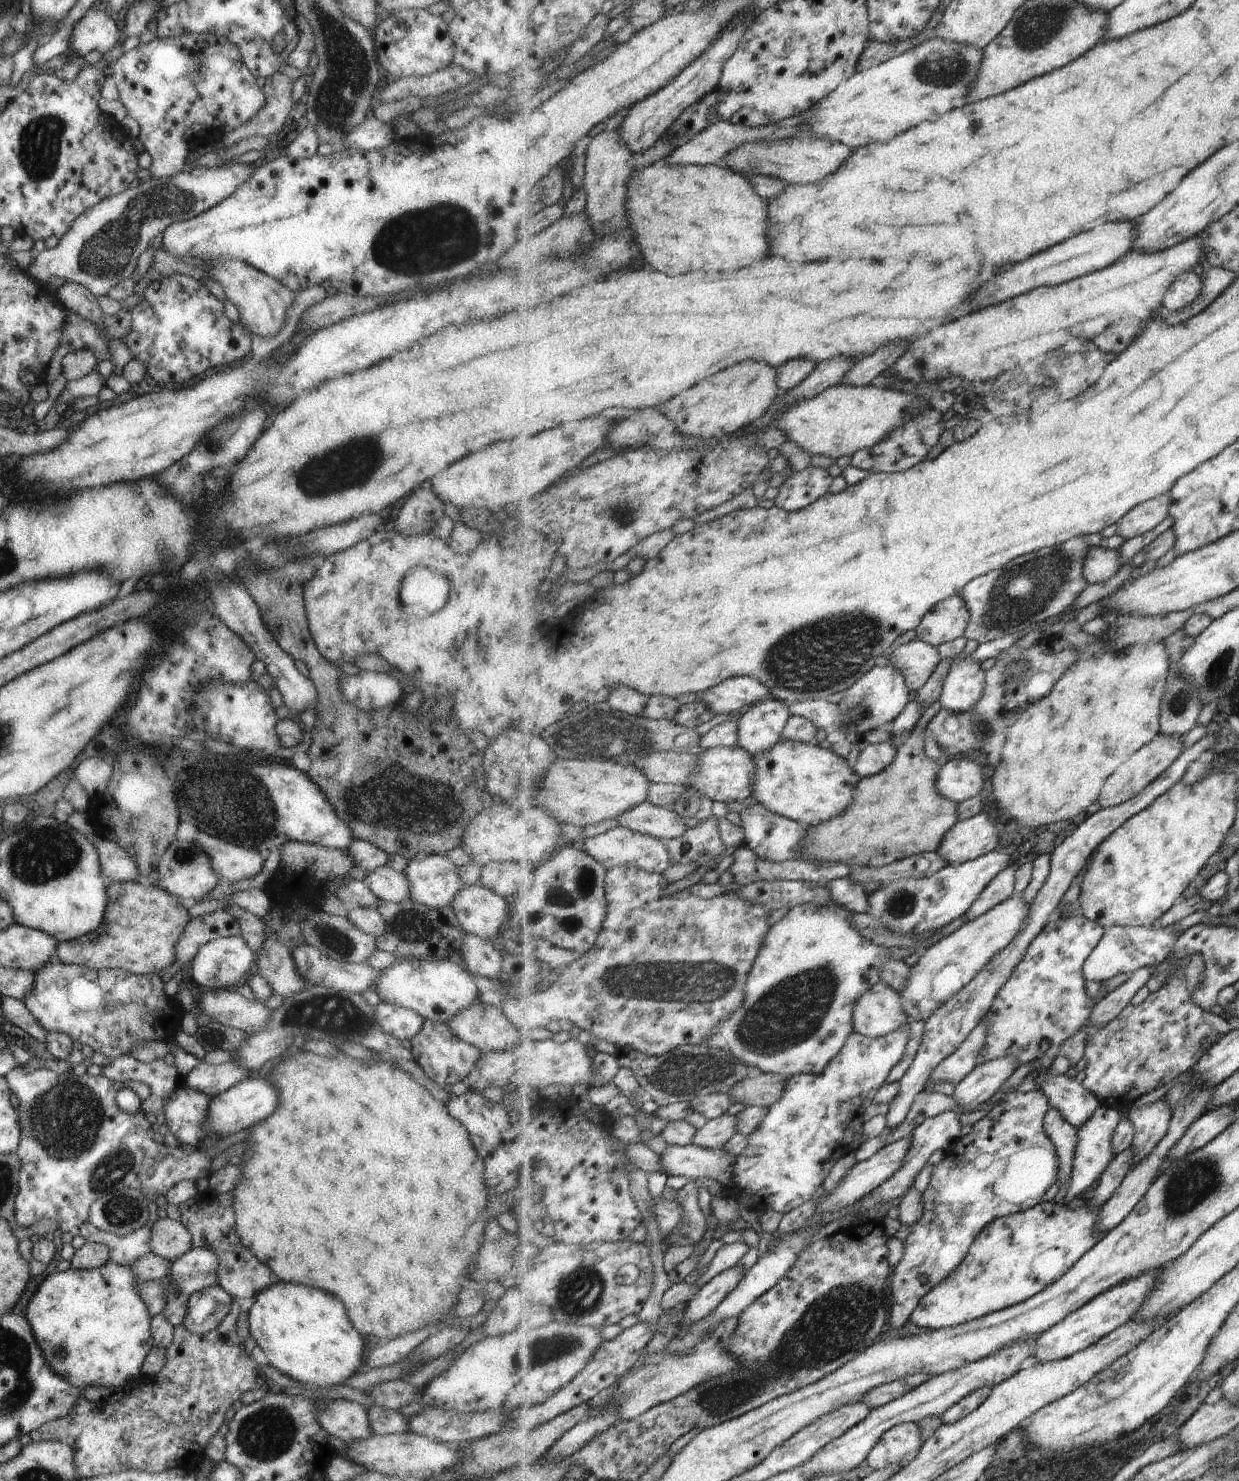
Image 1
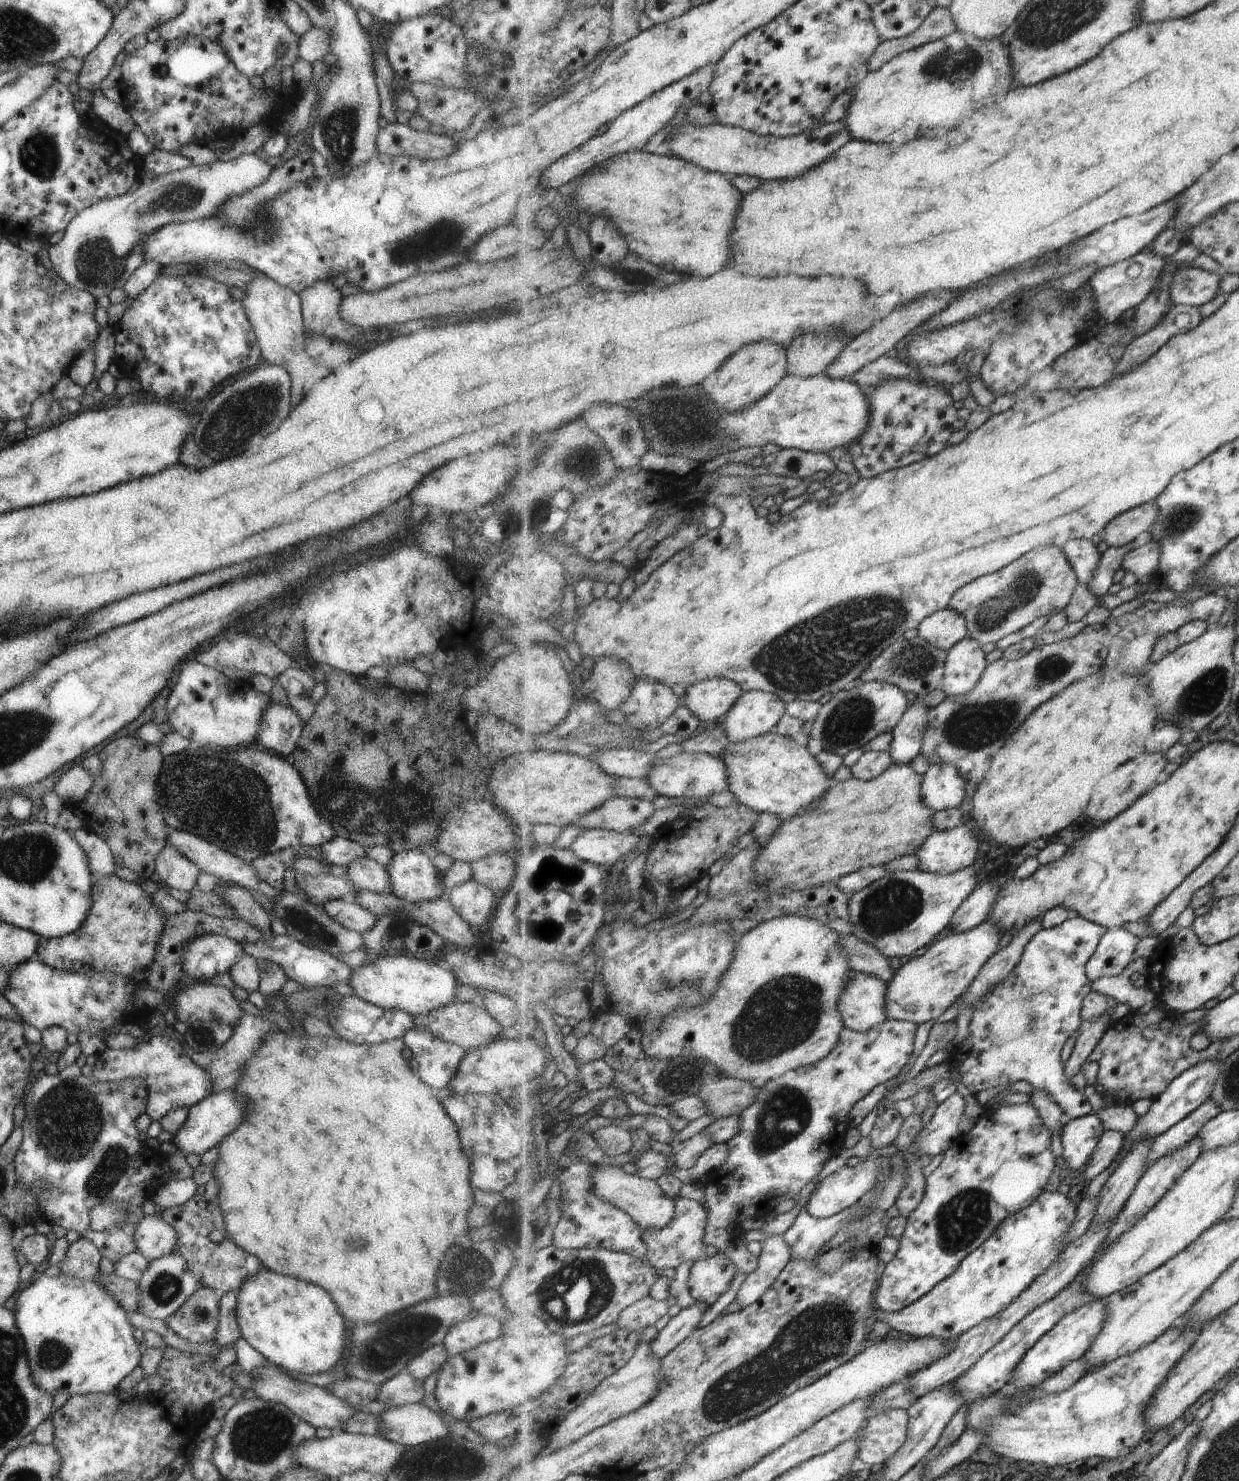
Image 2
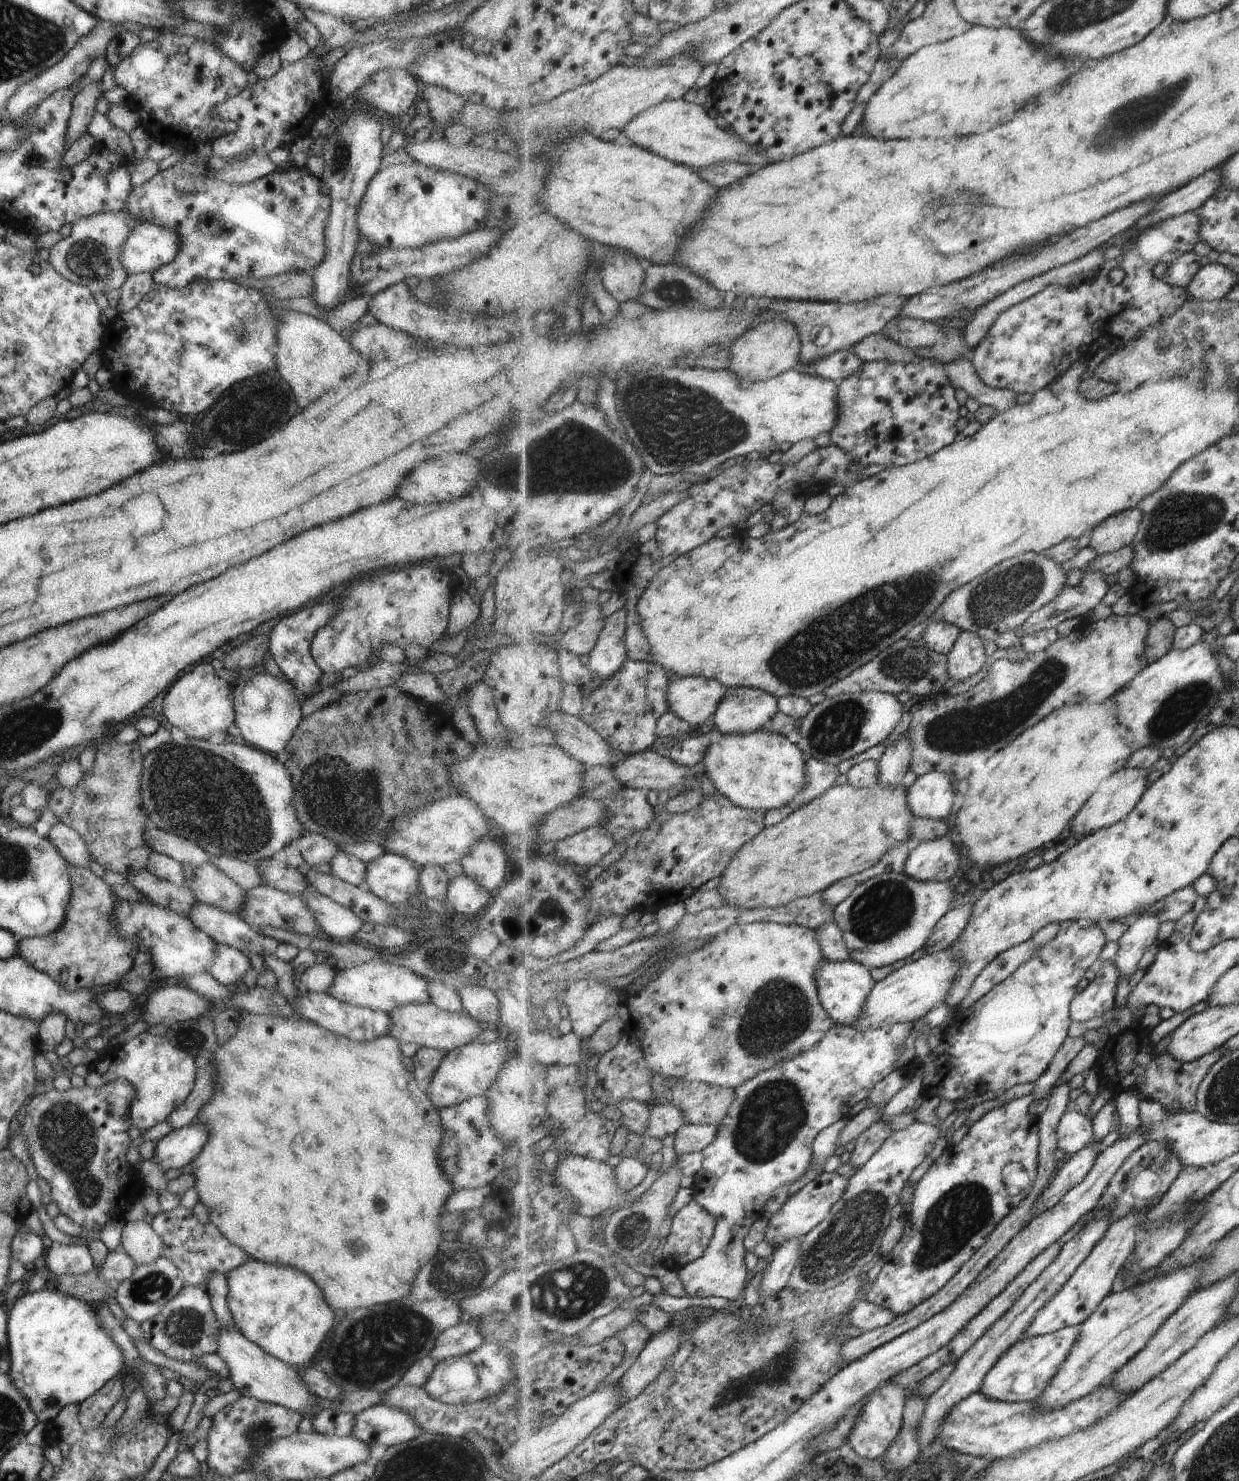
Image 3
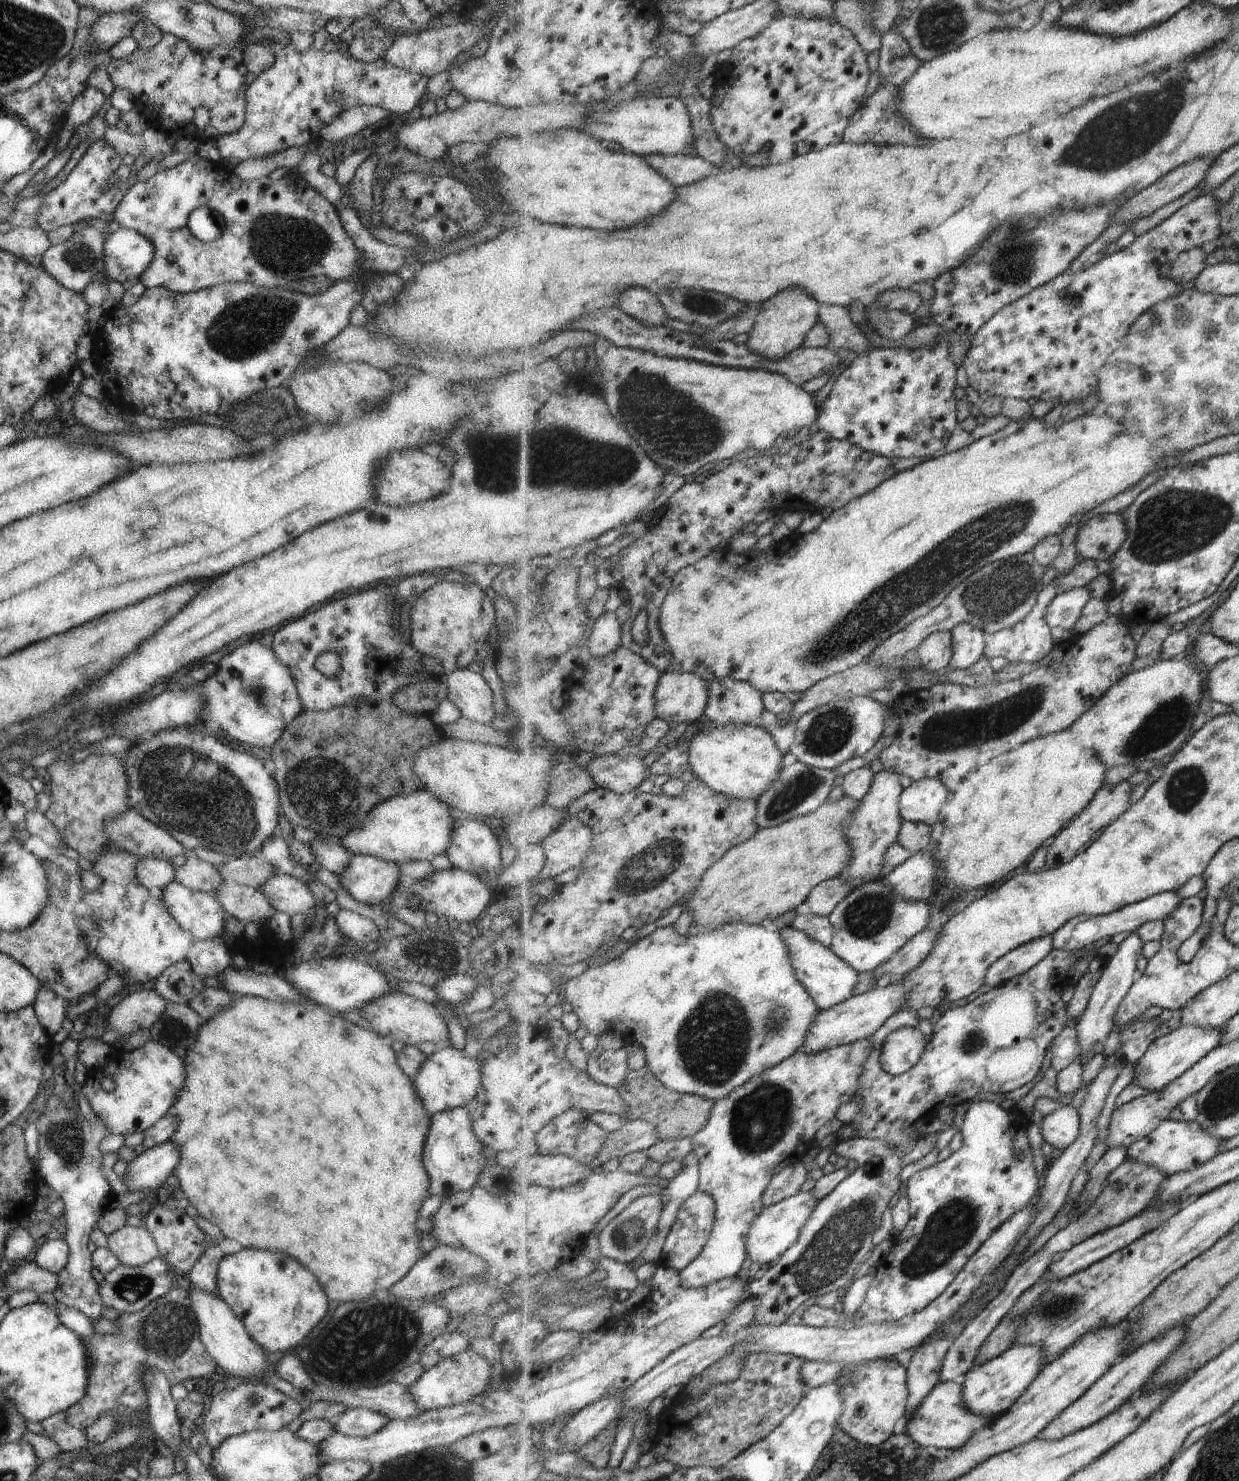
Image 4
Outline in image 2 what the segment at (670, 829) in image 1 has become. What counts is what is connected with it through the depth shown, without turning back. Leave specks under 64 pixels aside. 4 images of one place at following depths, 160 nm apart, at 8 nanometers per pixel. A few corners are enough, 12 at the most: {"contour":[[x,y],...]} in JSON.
{"contour":[[611,797],[584,814],[584,829],[630,832],[655,814],[653,801]]}

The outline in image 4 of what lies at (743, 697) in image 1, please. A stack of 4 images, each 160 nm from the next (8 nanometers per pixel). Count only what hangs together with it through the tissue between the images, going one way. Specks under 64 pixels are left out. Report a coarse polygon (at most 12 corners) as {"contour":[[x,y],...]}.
{"contour":[[665,671],[654,701],[671,726],[697,725],[708,683],[693,673]]}

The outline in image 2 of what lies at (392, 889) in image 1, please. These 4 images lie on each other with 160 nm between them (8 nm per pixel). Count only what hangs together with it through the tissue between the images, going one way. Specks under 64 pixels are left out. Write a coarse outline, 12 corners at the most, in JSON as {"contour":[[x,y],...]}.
{"contour":[[363,856],[346,864],[356,887],[391,893],[383,865]]}

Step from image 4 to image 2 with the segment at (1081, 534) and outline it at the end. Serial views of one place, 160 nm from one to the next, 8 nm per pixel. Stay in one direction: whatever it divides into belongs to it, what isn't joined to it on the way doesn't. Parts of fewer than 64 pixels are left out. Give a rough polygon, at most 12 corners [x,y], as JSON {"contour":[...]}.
{"contour":[[1154,501],[1120,514],[1103,529],[1108,547],[1124,547],[1151,532]]}

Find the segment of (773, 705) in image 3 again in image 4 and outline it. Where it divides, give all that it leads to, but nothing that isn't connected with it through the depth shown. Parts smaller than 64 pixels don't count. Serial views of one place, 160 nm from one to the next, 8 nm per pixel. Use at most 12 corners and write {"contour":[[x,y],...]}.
{"contour":[[727,677],[708,683],[715,724],[756,724],[763,693]]}

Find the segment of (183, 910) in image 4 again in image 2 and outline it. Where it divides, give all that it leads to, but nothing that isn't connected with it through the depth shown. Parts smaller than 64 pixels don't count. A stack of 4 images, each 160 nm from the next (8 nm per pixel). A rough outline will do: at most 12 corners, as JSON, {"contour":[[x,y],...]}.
{"contour":[[287,934],[241,941],[303,987],[348,982],[351,968]]}

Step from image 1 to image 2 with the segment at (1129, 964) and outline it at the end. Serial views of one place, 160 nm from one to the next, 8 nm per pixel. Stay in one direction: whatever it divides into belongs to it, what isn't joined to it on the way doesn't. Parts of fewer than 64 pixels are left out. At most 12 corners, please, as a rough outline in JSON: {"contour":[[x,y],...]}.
{"contour":[[1108,929],[1087,963],[1092,981],[1119,976],[1139,939]]}

